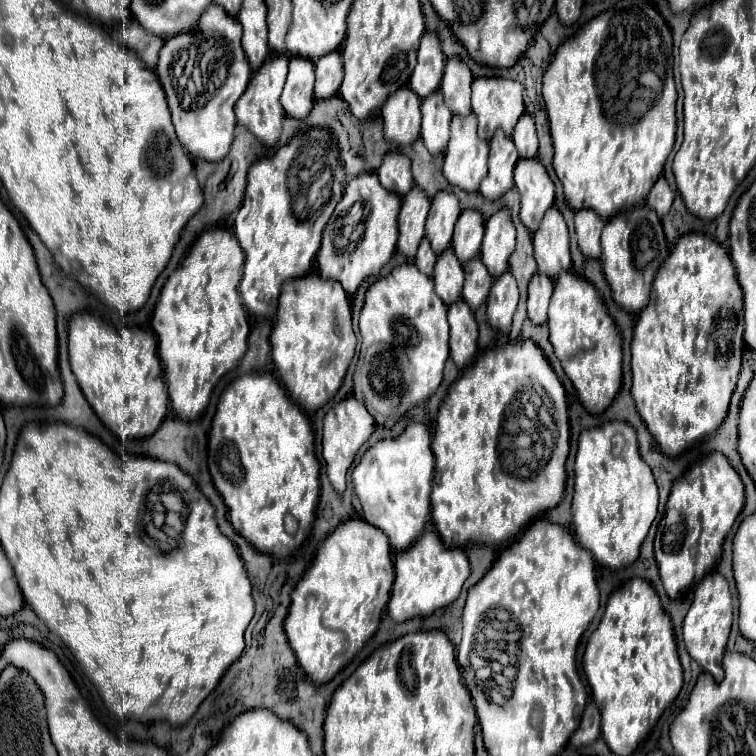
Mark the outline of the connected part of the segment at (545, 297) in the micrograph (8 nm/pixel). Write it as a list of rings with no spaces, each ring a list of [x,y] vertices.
[[[535,274],[529,280],[529,298],[527,298],[527,316],[533,324],[547,322],[547,306],[553,294],[553,280],[547,274]]]

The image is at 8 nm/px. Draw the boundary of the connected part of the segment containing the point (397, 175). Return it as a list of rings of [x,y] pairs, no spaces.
[[[387,152],[383,156],[383,164],[377,170],[377,176],[381,186],[389,192],[395,192],[397,196],[403,196],[403,192],[415,184],[411,176],[411,160],[399,152]]]

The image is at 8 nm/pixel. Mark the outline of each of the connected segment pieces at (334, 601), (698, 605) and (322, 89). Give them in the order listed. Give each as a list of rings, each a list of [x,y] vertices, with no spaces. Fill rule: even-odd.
[[[357,516],[347,518],[323,540],[323,544],[317,548],[311,566],[305,570],[303,578],[293,590],[289,614],[283,624],[285,634],[289,638],[289,646],[293,648],[301,668],[313,682],[329,682],[375,634],[381,620],[381,612],[389,600],[393,576],[395,570],[391,560],[391,544],[379,528],[367,524],[365,520]]]
[[[709,572],[697,586],[693,594],[693,604],[683,620],[683,640],[689,656],[701,664],[705,672],[709,672],[715,682],[723,680],[723,652],[725,644],[729,638],[731,630],[731,616],[733,616],[733,606],[731,606],[731,592],[727,580],[719,572]]]
[[[329,52],[315,60],[315,98],[331,98],[337,94],[341,82],[343,82],[343,62],[341,54]]]

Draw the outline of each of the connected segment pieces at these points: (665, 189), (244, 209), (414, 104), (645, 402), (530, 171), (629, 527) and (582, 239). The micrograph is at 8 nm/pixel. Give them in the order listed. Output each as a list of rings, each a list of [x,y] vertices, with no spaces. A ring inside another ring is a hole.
[[[659,176],[659,180],[655,182],[653,190],[649,192],[649,198],[647,198],[647,206],[649,208],[655,208],[655,212],[659,212],[659,216],[665,216],[671,208],[671,202],[675,198],[675,192],[671,190],[671,186],[667,184],[665,176]]]
[[[309,128],[293,136],[273,156],[257,158],[247,174],[247,190],[233,232],[245,252],[239,292],[253,316],[275,316],[281,284],[305,276],[321,246],[321,234],[343,198],[343,162],[333,134]]]
[[[403,86],[399,92],[391,94],[381,108],[385,122],[385,136],[395,144],[413,144],[421,132],[421,98]]]
[[[689,232],[683,234],[669,258],[661,264],[649,304],[639,312],[635,324],[635,336],[631,344],[633,360],[633,386],[631,396],[637,404],[637,412],[667,456],[679,456],[689,444],[705,438],[719,428],[725,420],[727,404],[737,384],[741,354],[743,354],[743,292],[739,288],[733,262],[729,254],[709,236]],[[721,338],[727,338],[727,350],[721,346]]]
[[[521,158],[515,166],[513,180],[521,194],[521,220],[535,232],[555,200],[555,186],[537,158]]]
[[[605,422],[597,428],[583,430],[579,436],[577,460],[575,460],[575,494],[573,494],[573,528],[579,544],[587,548],[601,566],[621,568],[629,566],[639,556],[639,546],[645,540],[651,522],[657,514],[657,486],[651,470],[639,456],[639,444],[635,430],[625,424]]]
[[[579,210],[575,214],[577,242],[579,242],[579,248],[585,256],[589,256],[589,258],[599,258],[601,256],[599,236],[601,236],[603,226],[605,226],[605,220],[591,210]]]

